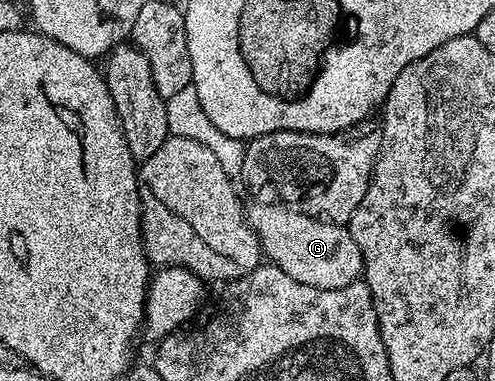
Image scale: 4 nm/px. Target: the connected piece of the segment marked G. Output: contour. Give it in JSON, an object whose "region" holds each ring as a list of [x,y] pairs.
{"region":[[[272,201],[257,202],[247,210],[249,227],[259,240],[262,255],[272,265],[283,268],[283,272],[287,272],[287,276],[291,276],[291,280],[299,280],[299,284],[311,284],[311,288],[334,290],[335,288],[343,288],[362,277],[363,263],[359,244],[355,244],[348,228],[336,222],[326,222],[323,218],[312,218],[301,210],[290,208],[280,201]]]}

